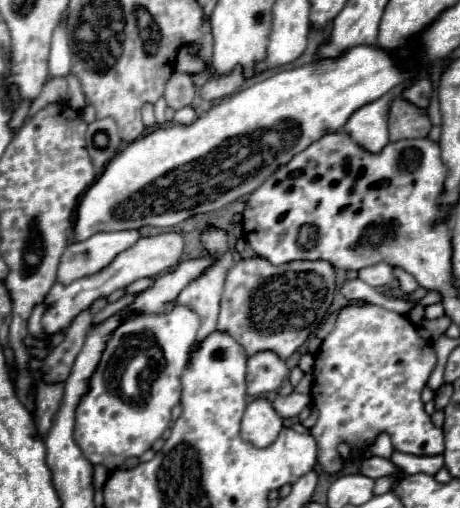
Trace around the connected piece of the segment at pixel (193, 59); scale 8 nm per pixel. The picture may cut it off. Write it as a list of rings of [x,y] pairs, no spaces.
[[[186,46],[186,48],[182,48],[182,52],[178,54],[176,70],[178,70],[178,72],[184,72],[184,74],[196,74],[196,72],[206,70],[206,64],[204,64],[204,60],[196,54],[194,48]]]

